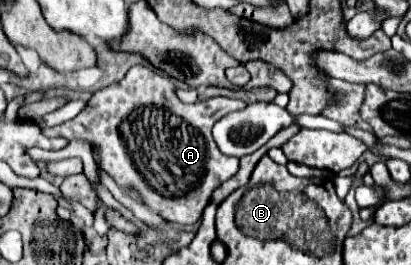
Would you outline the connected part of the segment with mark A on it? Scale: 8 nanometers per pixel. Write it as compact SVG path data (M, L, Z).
M134 66L122 82L94 92L76 118L42 132L88 142L92 152L98 154L100 168L118 186L130 190L136 200L168 222L196 224L212 192L238 172L238 160L224 156L216 148L212 126L226 114L244 108L246 102L236 98L210 98L206 102L184 104L176 96L172 78L158 74L154 68Z

